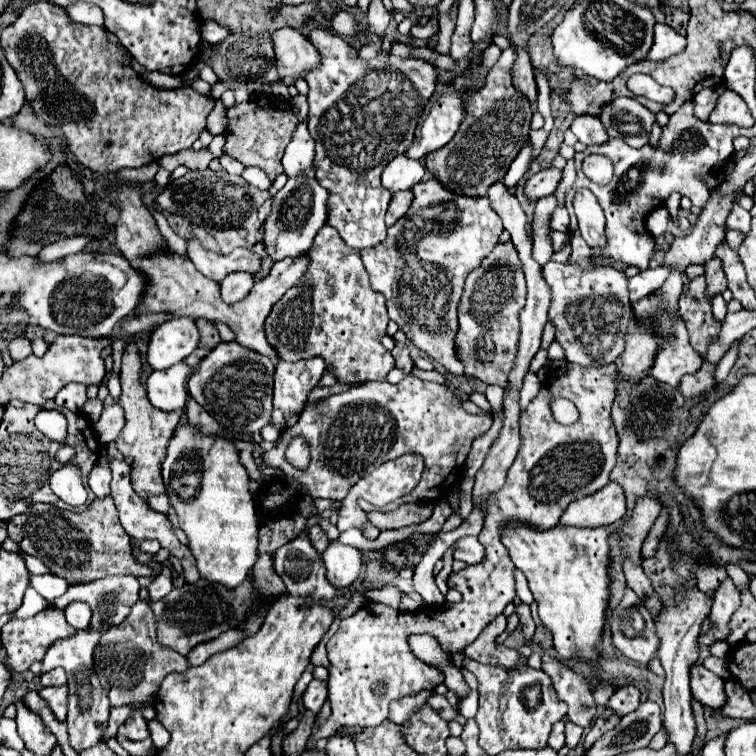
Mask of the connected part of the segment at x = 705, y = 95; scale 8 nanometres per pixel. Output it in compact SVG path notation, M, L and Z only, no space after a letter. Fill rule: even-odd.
M700 90L700 92L692 98L696 118L706 120L706 118L710 116L710 112L714 110L716 100L718 100L718 92L716 92L716 90Z

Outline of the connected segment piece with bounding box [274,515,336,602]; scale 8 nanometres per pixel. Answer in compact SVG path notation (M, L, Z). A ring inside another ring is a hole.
M315 515L314 518L306 520L306 526L304 530L294 538L290 540L288 544L280 546L276 552L274 552L274 568L276 572L280 574L282 582L286 584L288 592L294 594L294 596L310 596L314 598L316 602L332 602L336 598L336 588L328 582L326 574L324 574L324 564L322 564L322 554L314 550L310 538L308 538L308 528L319 524L321 518Z

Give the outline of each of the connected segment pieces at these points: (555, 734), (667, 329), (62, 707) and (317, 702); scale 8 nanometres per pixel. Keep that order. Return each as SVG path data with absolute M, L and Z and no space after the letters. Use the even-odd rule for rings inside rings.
M556 722L556 726L552 728L552 732L550 732L550 738L548 738L548 746L552 748L552 750L560 750L562 746L564 746L566 742L564 742L564 722Z
M682 318L662 320L662 350L656 356L652 376L668 386L678 386L684 374L694 374L702 366L700 354L688 344L688 330Z
M50 686L50 688L42 688L40 698L44 698L44 702L48 702L48 708L52 710L52 714L56 714L56 718L60 722L64 722L66 718L66 696L68 696L68 688L66 686Z
M314 678L314 680L308 684L308 688L306 688L304 696L302 696L302 704L304 704L308 710L312 710L314 714L318 714L320 708L322 708L322 704L326 702L326 698L328 698L326 682Z

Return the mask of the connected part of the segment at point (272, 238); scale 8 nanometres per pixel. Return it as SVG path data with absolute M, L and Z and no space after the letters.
M288 178L286 186L282 190L278 190L272 200L274 200L272 214L262 224L262 228L264 228L262 244L268 252L268 256L274 262L284 260L284 258L304 256L310 250L320 226L326 224L328 190L324 190L314 178Z

